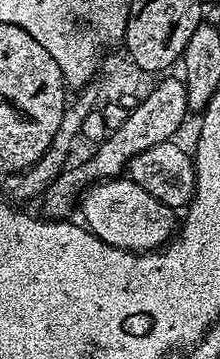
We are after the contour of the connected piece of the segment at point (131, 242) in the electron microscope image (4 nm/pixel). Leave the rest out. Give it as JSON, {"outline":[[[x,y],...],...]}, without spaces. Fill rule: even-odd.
{"outline":[[[128,177],[100,180],[86,188],[79,199],[80,218],[90,233],[124,251],[156,251],[173,238],[179,219],[174,208],[163,205]]]}

